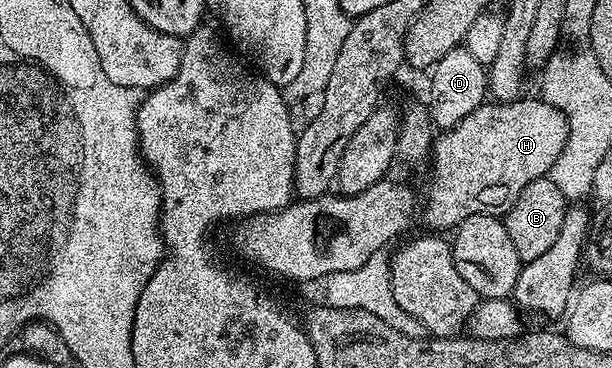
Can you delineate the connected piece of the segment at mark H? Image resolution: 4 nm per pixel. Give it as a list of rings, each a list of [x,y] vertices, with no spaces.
[[[520,97],[511,103],[484,101],[455,127],[444,130],[431,148],[429,172],[431,184],[427,187],[427,208],[422,208],[421,219],[435,233],[447,233],[458,227],[465,217],[474,215],[506,216],[508,209],[521,197],[521,189],[529,181],[537,181],[548,174],[561,155],[567,137],[566,117],[540,97]]]

